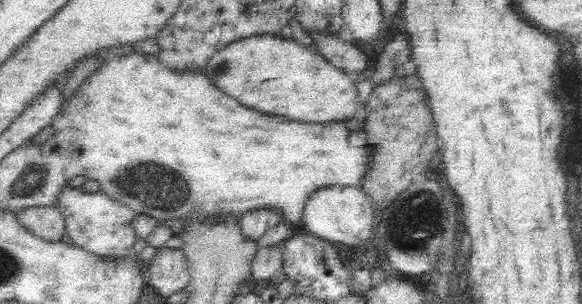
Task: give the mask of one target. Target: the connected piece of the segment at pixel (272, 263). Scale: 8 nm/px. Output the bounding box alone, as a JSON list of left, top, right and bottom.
[252,244,284,284]

